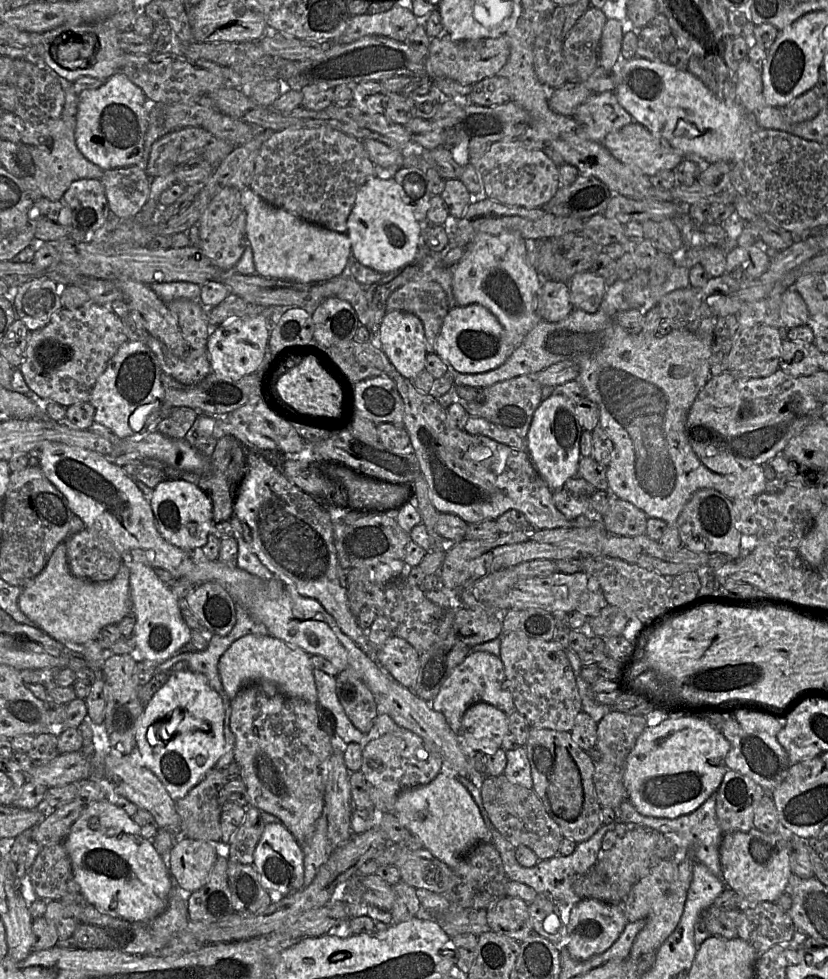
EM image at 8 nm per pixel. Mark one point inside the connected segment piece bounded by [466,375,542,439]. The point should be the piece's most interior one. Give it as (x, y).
(510, 404)

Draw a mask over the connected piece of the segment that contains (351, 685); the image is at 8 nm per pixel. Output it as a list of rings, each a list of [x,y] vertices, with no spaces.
[[[348,668],[341,669],[335,680],[336,694],[346,715],[362,733],[369,733],[379,714],[372,693]]]

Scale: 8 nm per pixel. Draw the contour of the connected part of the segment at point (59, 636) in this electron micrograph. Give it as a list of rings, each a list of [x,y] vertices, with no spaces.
[[[65,542],[53,551],[44,569],[23,589],[18,599],[22,613],[39,629],[61,643],[84,644],[97,639],[99,631],[118,622],[131,611],[129,568],[122,564],[117,574],[108,581],[92,582],[75,577],[68,566]]]

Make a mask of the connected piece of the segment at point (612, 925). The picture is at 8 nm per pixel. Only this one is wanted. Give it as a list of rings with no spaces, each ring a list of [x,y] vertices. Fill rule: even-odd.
[[[581,899],[575,903],[567,924],[567,950],[575,960],[586,960],[608,950],[623,932],[628,920],[622,904],[597,899]]]

